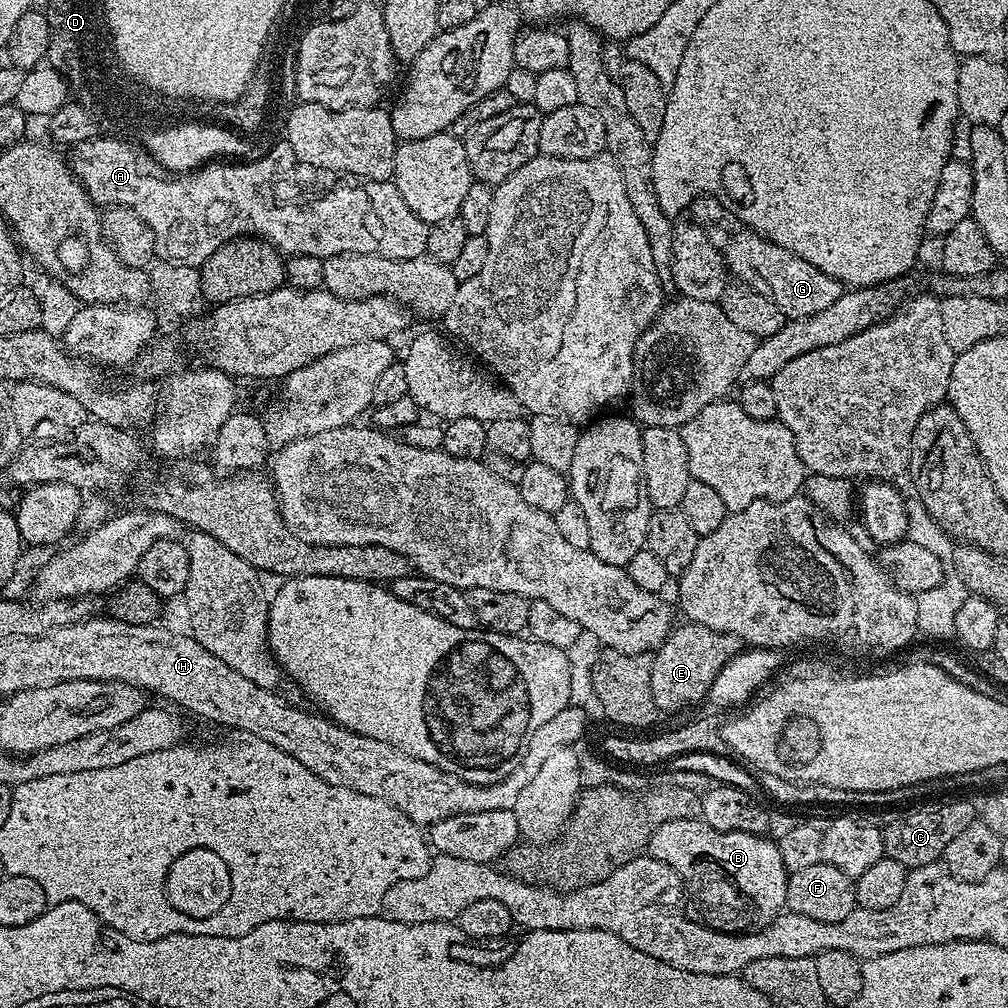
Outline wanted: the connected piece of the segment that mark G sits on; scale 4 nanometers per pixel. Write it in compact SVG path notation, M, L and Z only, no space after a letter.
M751 230L733 231L729 244L722 249L724 262L728 265L729 273L739 283L748 284L758 294L766 294L782 310L788 320L810 318L837 302L842 293L839 280L830 278L830 274L822 274L818 266L810 266L802 258L790 254L782 246L770 242L766 237Z

